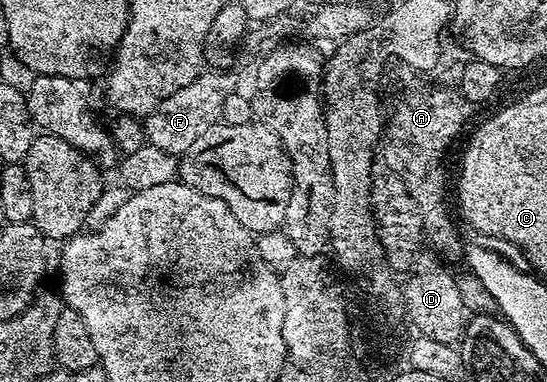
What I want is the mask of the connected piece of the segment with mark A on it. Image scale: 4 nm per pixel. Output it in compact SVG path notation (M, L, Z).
M413 83L397 99L393 112L387 115L387 135L397 143L405 146L409 156L405 159L403 178L411 197L417 202L421 210L421 220L425 226L425 239L449 263L461 263L463 259L463 242L458 234L458 228L449 220L449 211L445 208L445 175L441 172L441 162L453 143L453 138L465 127L469 119L471 104L461 95L460 90L449 87L432 87L429 83Z

